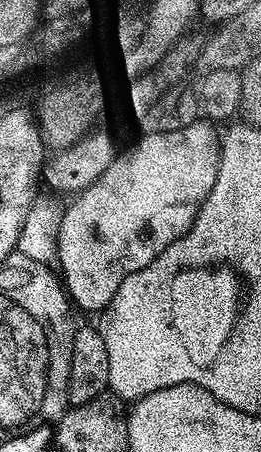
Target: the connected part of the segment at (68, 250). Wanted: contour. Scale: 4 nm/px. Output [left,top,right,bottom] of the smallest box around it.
[58,119,221,311]

